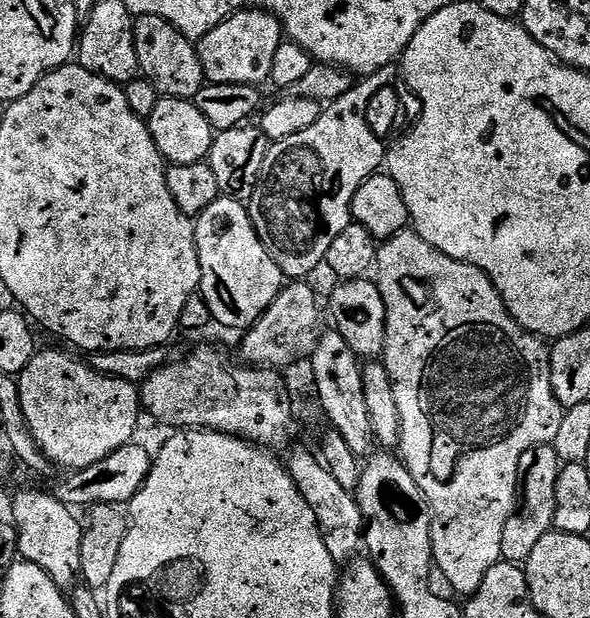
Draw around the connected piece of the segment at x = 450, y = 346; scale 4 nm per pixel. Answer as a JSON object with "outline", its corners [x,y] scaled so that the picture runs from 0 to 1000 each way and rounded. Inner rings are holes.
{"outline":[[[683,374],[673,377],[668,383],[659,385],[639,405],[637,421],[637,460],[644,477],[654,492],[654,568],[651,573],[651,589],[658,607],[668,621],[671,633],[671,659],[678,659],[678,684],[681,686],[681,712],[678,715],[678,738],[688,748],[688,761],[698,769],[698,775],[705,775],[705,788],[712,788],[712,794],[720,801],[724,811],[732,819],[732,835],[736,838],[736,851],[732,853],[732,892],[736,893],[736,913],[741,926],[749,927],[749,934],[771,953],[776,960],[785,960],[785,968],[795,969],[803,964],[805,956],[814,950],[814,943],[820,943],[820,930],[827,930],[827,924],[834,924],[834,917],[851,906],[851,880],[854,879],[854,846],[861,846],[861,840],[869,833],[871,825],[881,809],[881,773],[878,757],[881,756],[881,743],[888,736],[888,730],[895,730],[910,720],[937,720],[944,701],[949,697],[949,684],[953,683],[953,670],[956,667],[953,655],[942,646],[942,639],[936,633],[936,600],[932,599],[932,566],[927,553],[920,547],[912,545],[905,539],[897,539],[888,529],[881,529],[881,523],[875,523],[875,516],[861,503],[861,497],[854,490],[851,479],[841,471],[841,464],[827,451],[827,445],[820,439],[814,439],[807,432],[800,432],[793,426],[780,426],[773,419],[766,419],[759,413],[753,413],[746,406],[739,406],[739,400],[732,400],[725,393],[719,393],[719,387],[712,387],[712,380],[700,374]]]}

